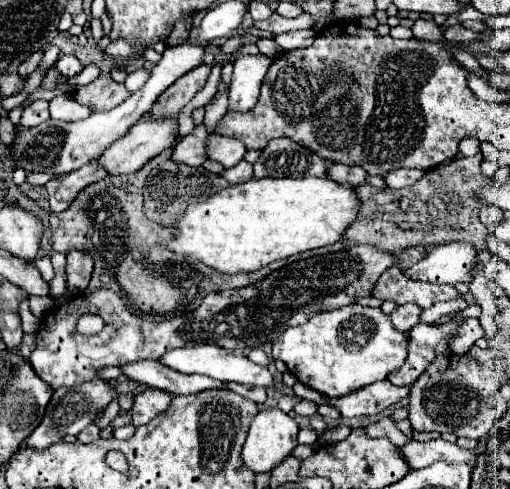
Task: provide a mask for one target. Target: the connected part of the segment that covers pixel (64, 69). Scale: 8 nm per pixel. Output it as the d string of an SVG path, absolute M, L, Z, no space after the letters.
M64 55L57 60L55 67L61 75L72 78L80 74L84 66L75 56Z

